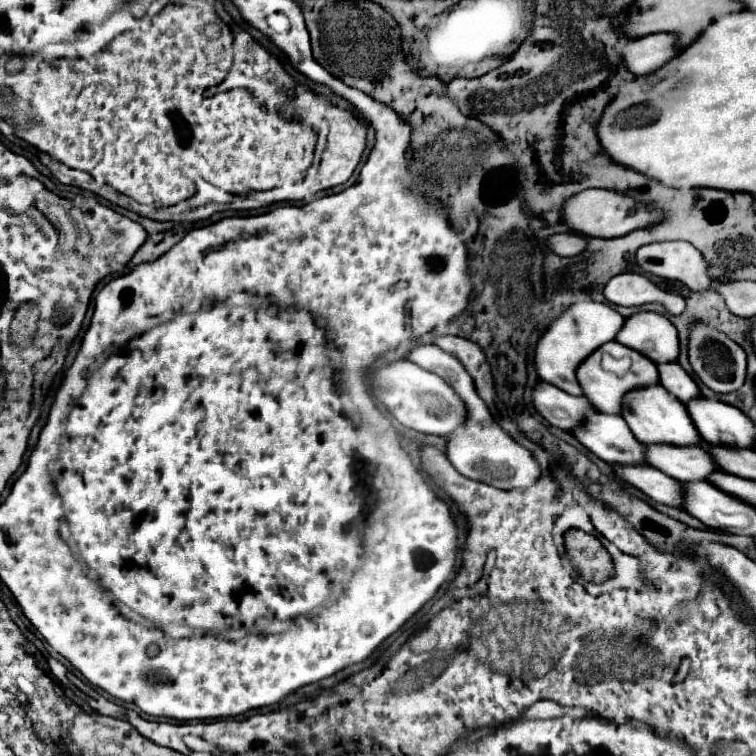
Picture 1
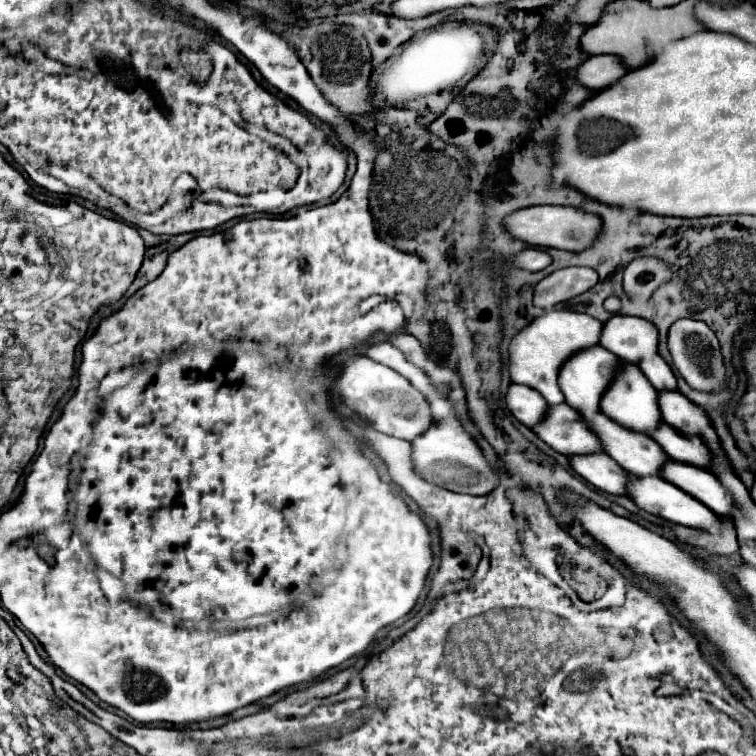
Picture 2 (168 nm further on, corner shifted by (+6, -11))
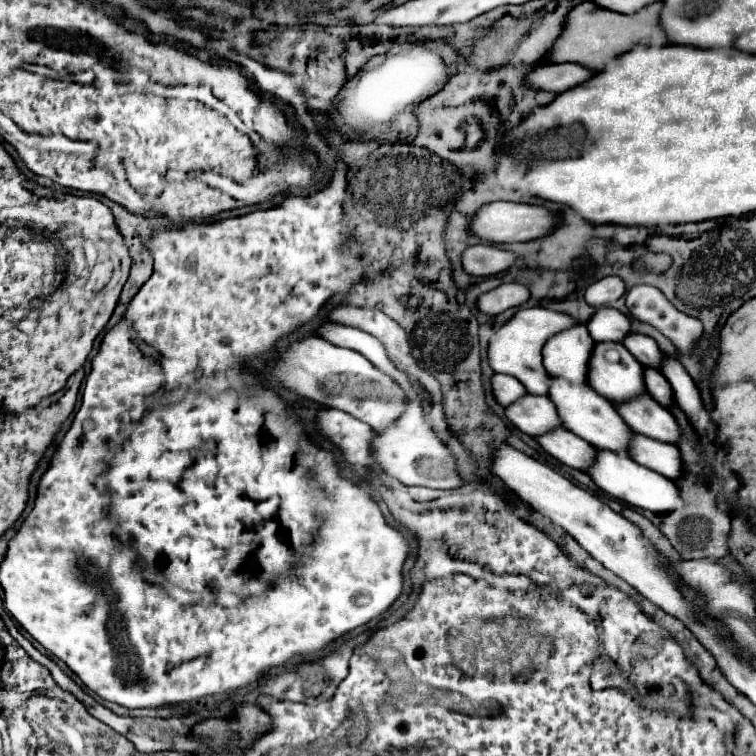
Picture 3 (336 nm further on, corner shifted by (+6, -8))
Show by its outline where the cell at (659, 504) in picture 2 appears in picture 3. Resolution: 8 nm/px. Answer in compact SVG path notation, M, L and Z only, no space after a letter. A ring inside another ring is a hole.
M596 449L594 463L586 469L590 479L596 483L598 489L606 491L610 497L620 499L624 503L630 503L640 509L648 509L652 513L670 513L680 503L680 493L674 485L674 481L654 473L652 469L646 469L630 459L626 453L614 453L608 449Z

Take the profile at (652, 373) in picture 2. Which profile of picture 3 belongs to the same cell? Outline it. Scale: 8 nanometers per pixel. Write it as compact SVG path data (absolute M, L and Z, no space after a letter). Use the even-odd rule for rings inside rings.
M628 333L624 339L622 339L622 345L642 363L642 365L650 365L650 367L660 367L660 357L662 357L662 351L660 347L656 345L656 341L648 335L642 335L642 333Z

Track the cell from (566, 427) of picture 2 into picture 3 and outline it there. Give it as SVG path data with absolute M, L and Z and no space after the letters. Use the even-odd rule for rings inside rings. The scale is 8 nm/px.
M524 395L516 399L506 407L506 417L516 429L532 437L546 433L546 429L554 429L554 425L562 425L554 403L544 395Z

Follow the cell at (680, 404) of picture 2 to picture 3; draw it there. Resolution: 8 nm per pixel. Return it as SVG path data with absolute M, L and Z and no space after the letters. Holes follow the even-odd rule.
M646 367L646 369L644 369L644 385L646 385L646 391L648 391L662 407L670 407L670 405L674 403L670 383L668 383L666 377L662 375L662 371L652 369L652 367Z

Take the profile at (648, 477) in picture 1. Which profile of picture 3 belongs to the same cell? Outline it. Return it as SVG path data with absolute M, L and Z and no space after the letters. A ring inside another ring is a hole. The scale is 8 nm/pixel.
M556 427L534 439L548 455L552 455L554 459L562 461L572 469L586 471L594 463L596 449L588 441L582 441L582 437L570 433L564 427Z

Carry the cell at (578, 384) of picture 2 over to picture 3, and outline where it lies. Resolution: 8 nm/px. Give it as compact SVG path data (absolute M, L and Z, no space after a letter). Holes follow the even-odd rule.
M584 323L564 329L550 337L542 349L542 363L552 377L562 377L568 381L586 381L588 359L594 349L594 339L590 337Z

